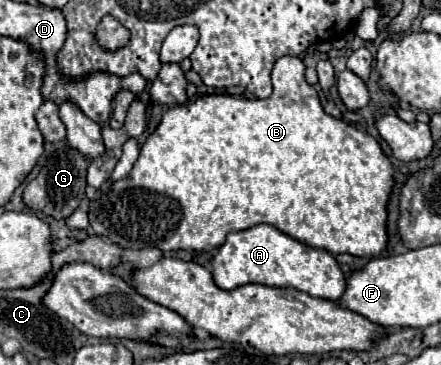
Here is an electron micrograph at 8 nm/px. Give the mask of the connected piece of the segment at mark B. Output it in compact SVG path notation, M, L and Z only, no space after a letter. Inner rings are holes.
M280 57L271 73L273 91L268 99L236 99L232 95L202 95L194 103L188 105L176 105L170 107L158 129L146 139L146 143L140 149L140 157L134 163L134 169L130 175L122 181L116 181L110 185L98 201L90 203L90 225L96 235L108 237L112 243L118 243L126 249L146 249L146 247L158 247L160 251L210 251L214 247L220 247L228 233L250 229L260 223L268 223L278 227L282 233L310 245L330 251L332 255L338 253L350 253L356 257L374 257L380 255L388 247L388 233L386 233L386 221L388 221L388 199L394 187L394 167L390 159L384 155L382 145L368 135L366 131L360 131L354 123L348 123L344 119L336 119L328 113L324 113L320 97L312 85L304 79L304 63L298 57Z

